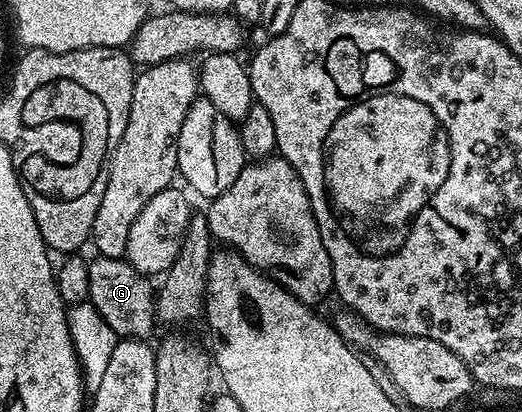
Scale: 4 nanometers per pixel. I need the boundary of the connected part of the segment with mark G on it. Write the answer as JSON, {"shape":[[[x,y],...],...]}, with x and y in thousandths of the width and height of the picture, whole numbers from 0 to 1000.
{"shape":[[[186,621],[170,641],[172,706],[169,731],[186,750],[195,774],[230,823],[289,820],[291,796],[301,796],[299,711],[278,665],[266,663],[243,631]]]}

